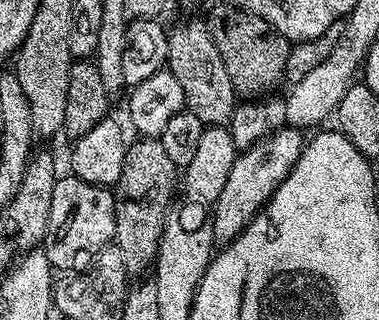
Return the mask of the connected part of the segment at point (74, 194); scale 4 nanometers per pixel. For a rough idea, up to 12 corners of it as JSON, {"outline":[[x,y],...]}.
{"outline":[[56,177],[41,246],[56,271],[114,239],[115,196]]}

